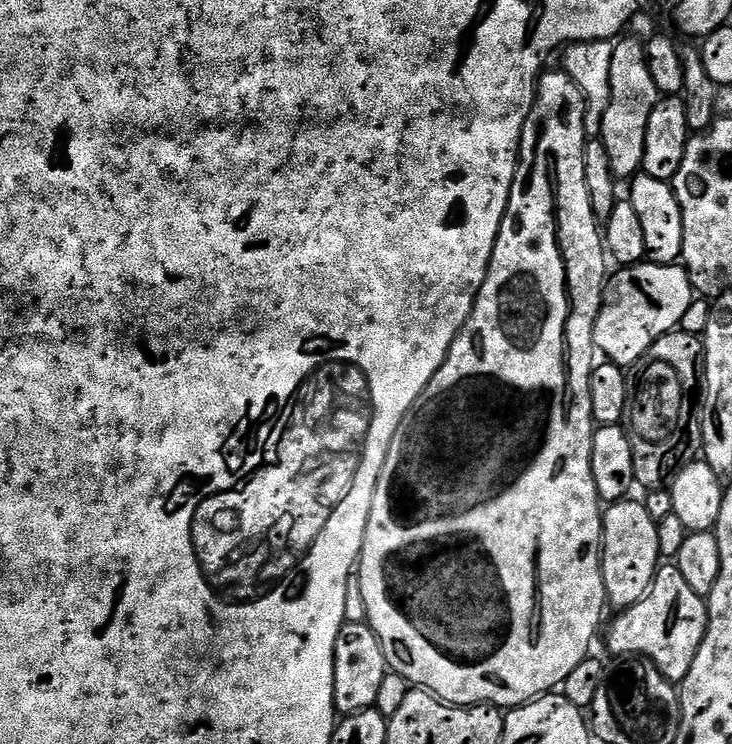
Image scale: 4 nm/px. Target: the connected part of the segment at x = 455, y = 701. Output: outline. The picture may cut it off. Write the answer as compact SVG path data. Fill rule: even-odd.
M545 71L537 83L536 100L522 130L516 177L494 242L488 273L476 296L472 313L461 326L438 374L430 378L426 390L422 390L414 406L402 418L390 442L382 474L378 474L370 518L366 522L366 538L358 561L362 602L366 602L368 615L366 623L379 638L391 671L402 674L409 685L431 692L436 699L453 706L495 706L511 710L559 689L564 680L570 678L578 662L589 659L592 639L600 628L600 619L606 609L602 563L604 517L592 469L594 421L590 410L590 374L594 367L594 326L604 304L610 267L602 228L596 219L596 211L592 209L590 190L586 190L585 143L583 94L567 72Z

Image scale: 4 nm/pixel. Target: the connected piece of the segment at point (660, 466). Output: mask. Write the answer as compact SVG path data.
M683 330L667 332L652 343L642 359L631 365L627 378L626 410L622 427L628 433L628 441L632 447L635 483L639 487L641 484L644 490L667 489L672 480L682 474L684 467L697 459L702 452L698 401L702 395L704 378L704 341L700 336L692 336Z

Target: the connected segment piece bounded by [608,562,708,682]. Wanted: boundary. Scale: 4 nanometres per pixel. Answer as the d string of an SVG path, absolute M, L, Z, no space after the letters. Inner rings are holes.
M668 562L657 568L656 576L652 580L652 589L650 589L649 592L646 593L634 606L623 609L623 611L621 611L617 616L620 617L618 617L617 620L608 628L608 648L613 652L613 657L643 658L645 660L650 660L653 666L655 666L655 668L658 669L658 671L660 671L667 680L673 682L684 680L686 678L686 674L690 674L690 666L694 666L694 654L698 654L698 646L702 646L702 638L708 629L708 606L705 597L694 594L694 590L690 590L690 586L686 583L686 578L682 578L682 570L678 570L675 563Z

